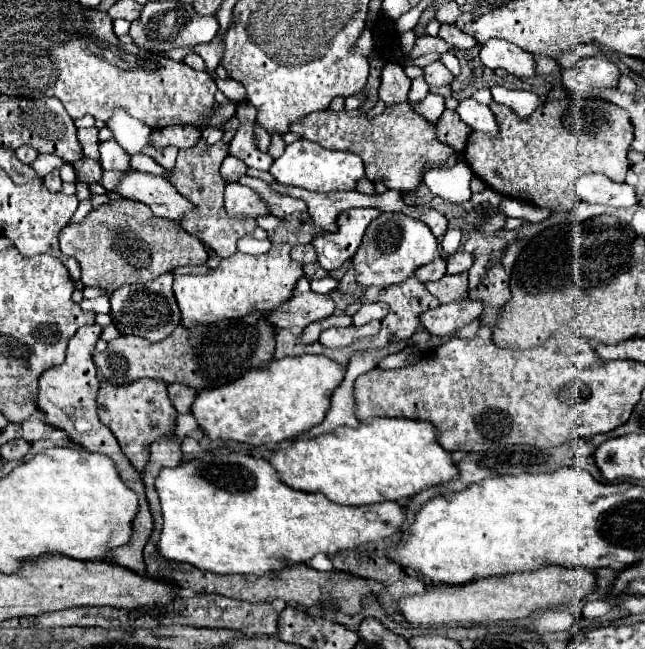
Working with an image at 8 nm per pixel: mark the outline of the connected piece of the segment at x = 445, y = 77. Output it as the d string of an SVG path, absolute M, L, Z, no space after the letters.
M440 60L428 64L424 68L424 74L426 74L424 78L426 78L428 86L446 86L446 84L450 84L454 80L454 76L450 74L450 70Z

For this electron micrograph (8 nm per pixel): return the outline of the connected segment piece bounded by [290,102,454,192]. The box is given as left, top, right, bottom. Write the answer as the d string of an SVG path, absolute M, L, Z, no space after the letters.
M398 104L386 108L380 116L372 120L358 110L320 110L306 114L302 120L290 124L290 132L300 134L306 140L318 142L330 150L348 150L358 154L364 160L366 178L370 182L384 182L386 188L398 192L412 192L422 182L424 170L428 164L438 164L440 168L446 166L446 160L454 154L452 146L444 144L436 136L436 126L416 114L410 104Z

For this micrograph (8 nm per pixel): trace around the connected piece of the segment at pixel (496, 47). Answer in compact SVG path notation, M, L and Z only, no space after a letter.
M488 40L480 50L480 60L486 68L496 70L504 68L506 72L518 78L534 78L536 62L530 52L506 42L506 40Z

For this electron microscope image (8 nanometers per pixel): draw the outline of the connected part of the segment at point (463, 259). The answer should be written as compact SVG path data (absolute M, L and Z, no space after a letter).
M458 250L448 258L448 274L466 272L472 266L472 256L466 250Z

